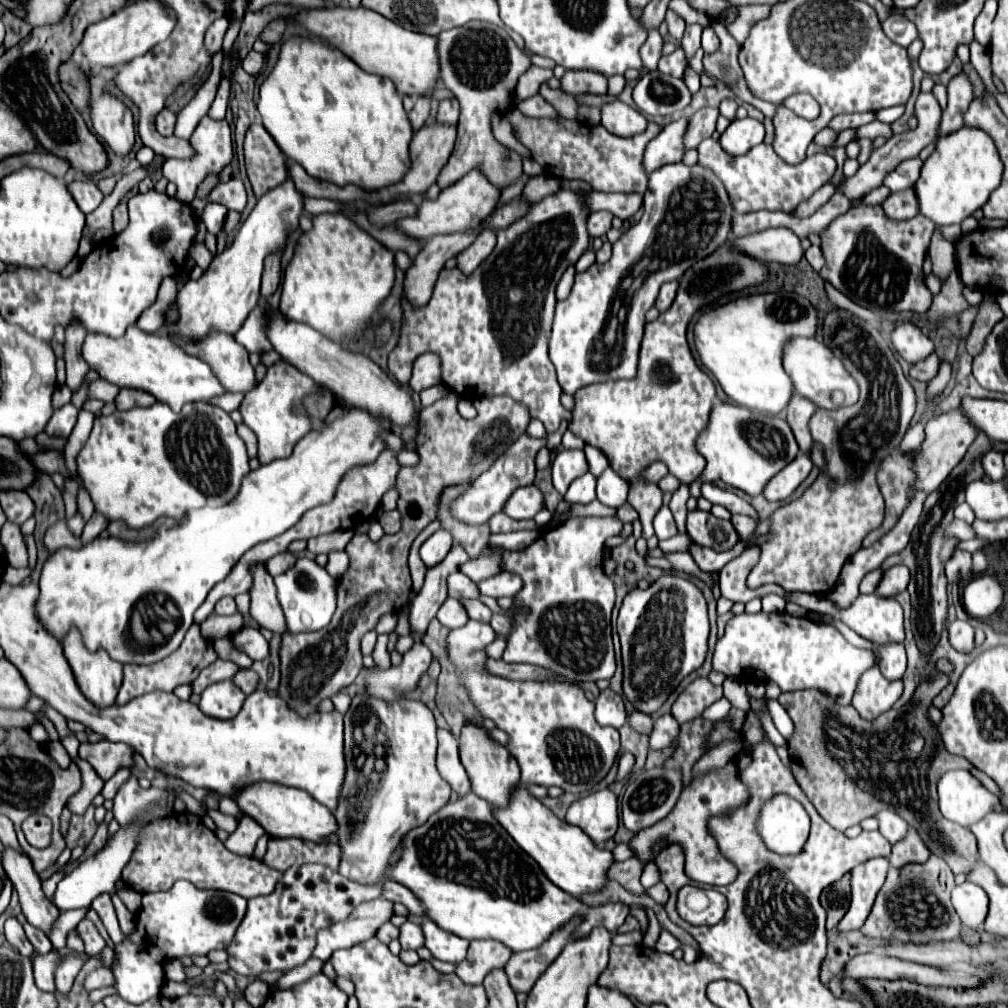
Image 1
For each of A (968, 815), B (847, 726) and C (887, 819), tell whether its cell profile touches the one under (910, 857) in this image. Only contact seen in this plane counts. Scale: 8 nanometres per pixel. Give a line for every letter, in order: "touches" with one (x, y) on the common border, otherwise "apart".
A: apart
B: touches (921, 839)
C: touches (903, 838)

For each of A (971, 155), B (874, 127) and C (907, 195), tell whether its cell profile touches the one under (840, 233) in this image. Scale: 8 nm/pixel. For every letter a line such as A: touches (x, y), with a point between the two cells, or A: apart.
A: touches (928, 218)
B: apart
C: touches (893, 218)

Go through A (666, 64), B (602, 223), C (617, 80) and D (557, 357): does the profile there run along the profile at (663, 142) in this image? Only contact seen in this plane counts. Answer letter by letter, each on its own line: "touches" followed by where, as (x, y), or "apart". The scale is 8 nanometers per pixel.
A: apart
B: apart
C: apart
D: touches (663, 165)

